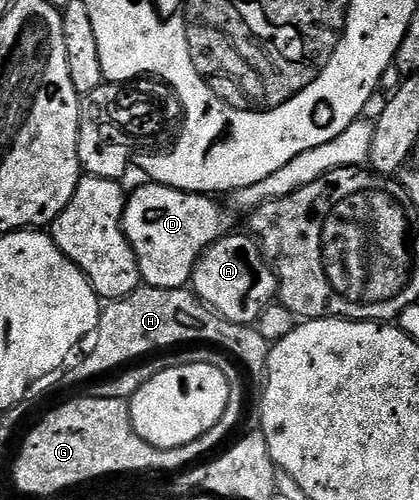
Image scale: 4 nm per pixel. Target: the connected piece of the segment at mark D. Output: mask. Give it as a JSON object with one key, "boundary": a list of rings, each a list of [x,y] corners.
{"boundary":[[[153,181],[129,192],[122,227],[136,253],[145,286],[176,289],[185,288],[191,282],[194,266],[202,252],[222,238],[227,230],[223,208],[218,208],[210,199],[213,198],[206,193],[177,191]]]}

